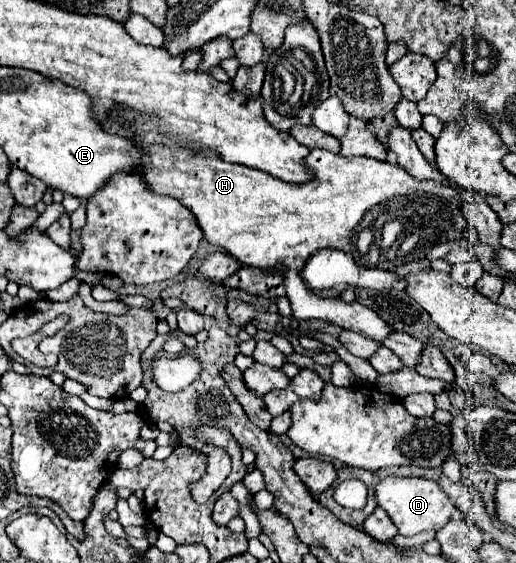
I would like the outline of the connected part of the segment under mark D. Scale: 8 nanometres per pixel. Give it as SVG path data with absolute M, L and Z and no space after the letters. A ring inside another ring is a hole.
M386 476L374 488L378 508L382 508L390 520L396 524L402 536L416 536L428 530L440 530L452 516L454 504L442 492L434 480L424 478L406 478L406 476Z

